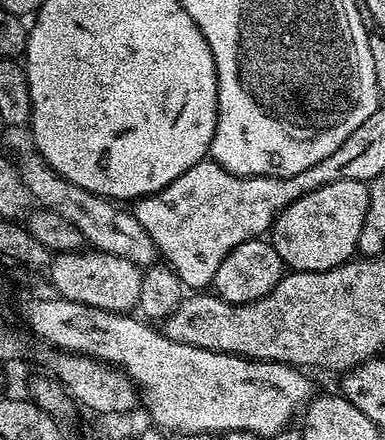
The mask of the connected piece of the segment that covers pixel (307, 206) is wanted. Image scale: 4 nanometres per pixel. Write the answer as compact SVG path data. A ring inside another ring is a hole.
M348 179L323 185L287 205L271 228L271 242L289 271L326 271L350 262L357 251L369 188L362 180Z

